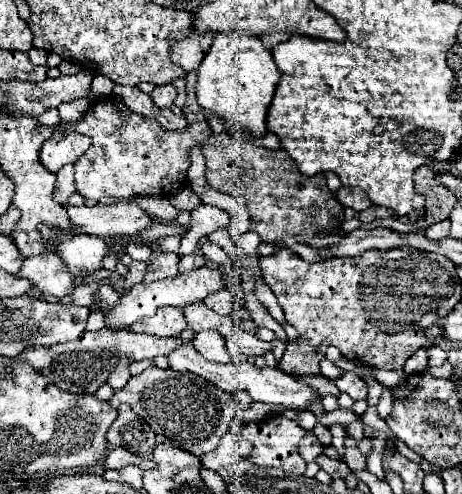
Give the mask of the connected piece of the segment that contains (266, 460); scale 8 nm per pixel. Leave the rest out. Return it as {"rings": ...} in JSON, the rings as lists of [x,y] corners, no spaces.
{"rings":[[[275,415],[271,419],[263,419],[263,421],[256,421],[246,423],[245,429],[243,429],[243,435],[247,441],[253,443],[253,451],[249,455],[249,461],[255,463],[255,465],[263,465],[263,467],[281,467],[285,469],[287,473],[293,473],[293,475],[303,475],[305,473],[305,461],[301,459],[297,447],[299,447],[299,441],[306,434],[306,430],[299,427],[299,423],[283,417],[283,415]]]}

